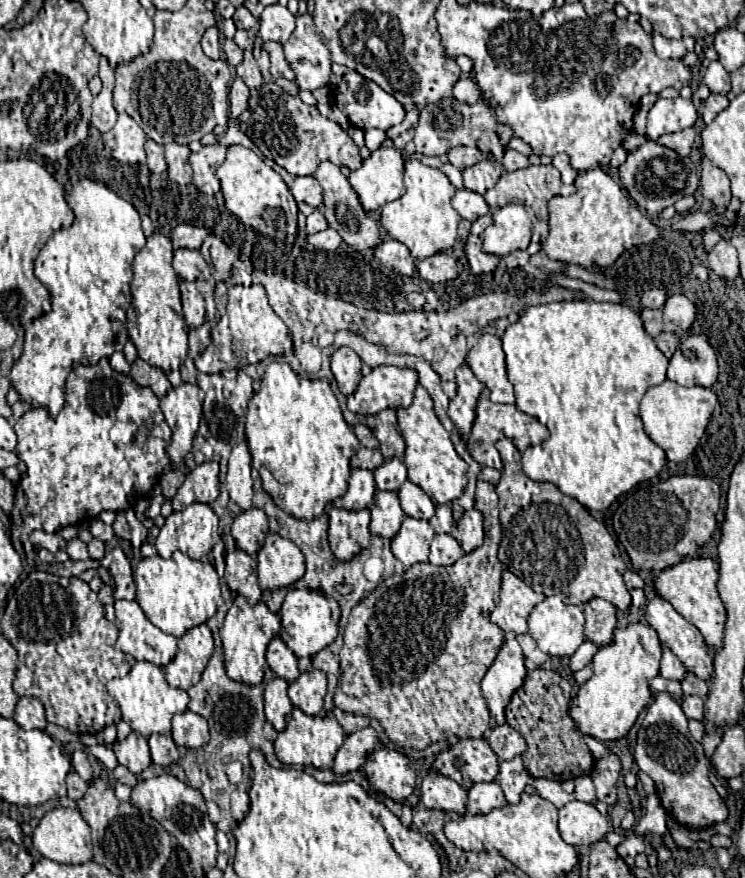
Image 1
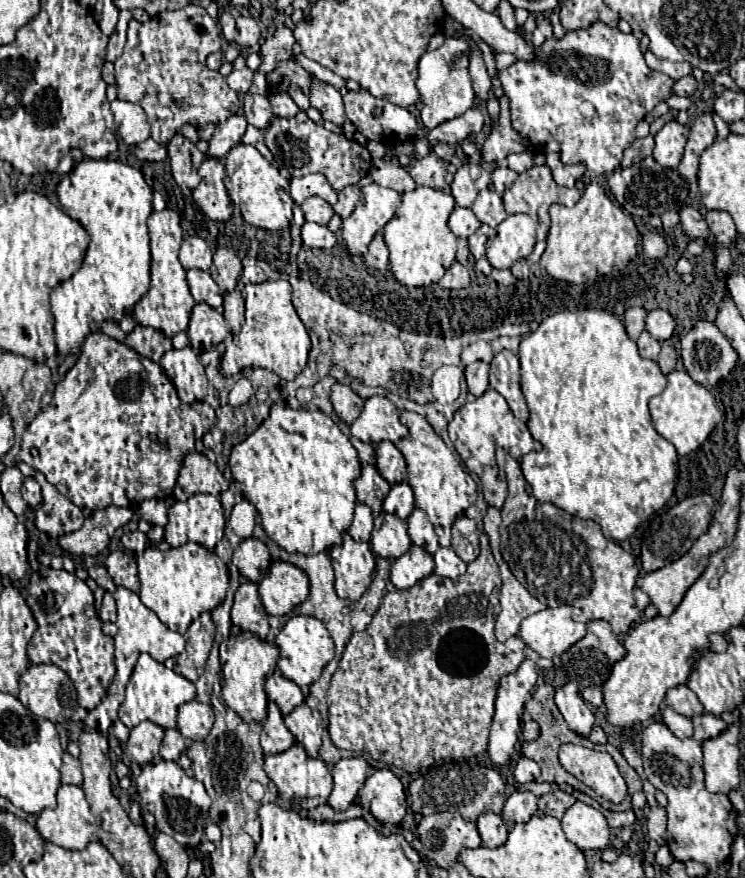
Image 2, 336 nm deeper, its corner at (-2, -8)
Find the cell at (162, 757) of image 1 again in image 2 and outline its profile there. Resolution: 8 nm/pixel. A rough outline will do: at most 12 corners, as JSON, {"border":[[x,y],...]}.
{"border":[[168,730],[162,740],[160,756],[178,760],[186,740],[178,730]]}

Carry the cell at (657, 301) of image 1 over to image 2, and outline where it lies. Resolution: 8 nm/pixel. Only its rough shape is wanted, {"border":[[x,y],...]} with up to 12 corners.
{"border":[[628,308],[624,326],[632,340],[644,330],[646,310]]}

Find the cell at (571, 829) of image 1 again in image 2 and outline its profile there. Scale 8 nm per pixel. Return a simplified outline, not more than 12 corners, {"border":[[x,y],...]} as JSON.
{"border":[[582,802],[566,810],[562,830],[580,850],[604,850],[606,818]]}

